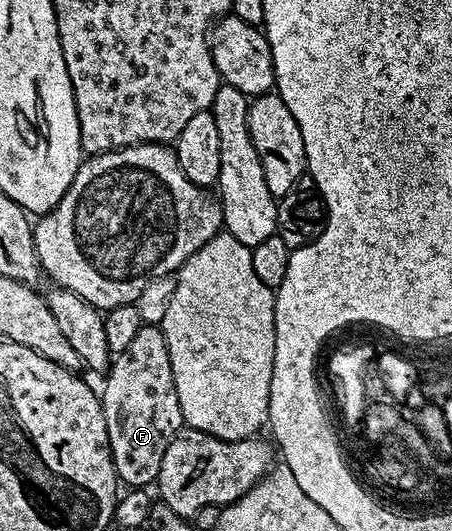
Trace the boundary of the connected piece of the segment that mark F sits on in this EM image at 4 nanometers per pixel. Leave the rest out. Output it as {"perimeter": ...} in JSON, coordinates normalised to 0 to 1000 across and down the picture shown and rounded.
{"perimeter":[[[312,612],[283,655],[254,663],[226,716],[230,736],[221,744],[221,761],[230,766],[235,815],[243,823],[243,853],[259,904],[268,911],[283,910],[274,913],[292,921],[325,919],[325,910],[343,911],[352,904],[358,861],[367,861],[367,846],[381,825],[409,802],[394,733],[385,725],[385,695],[376,687],[376,657],[352,614]]]}

